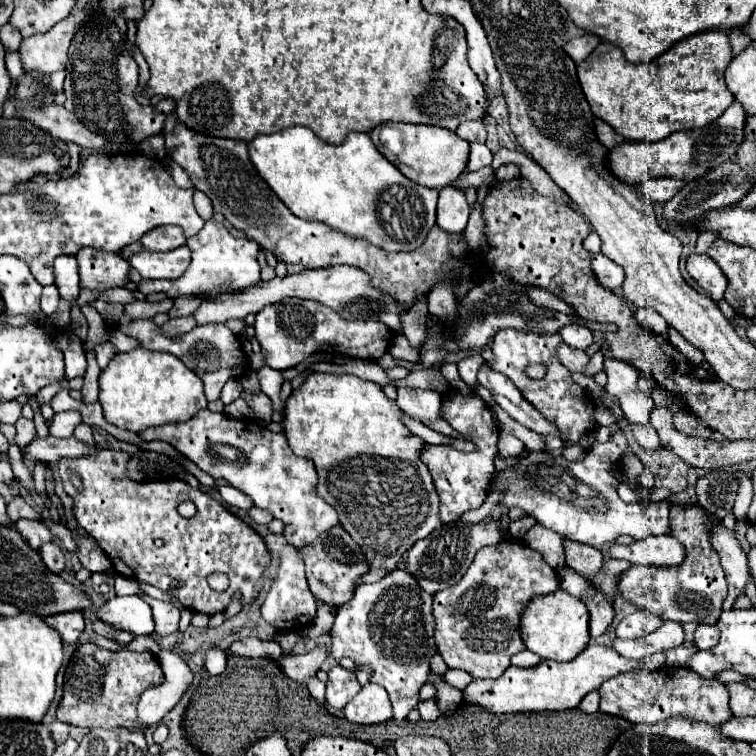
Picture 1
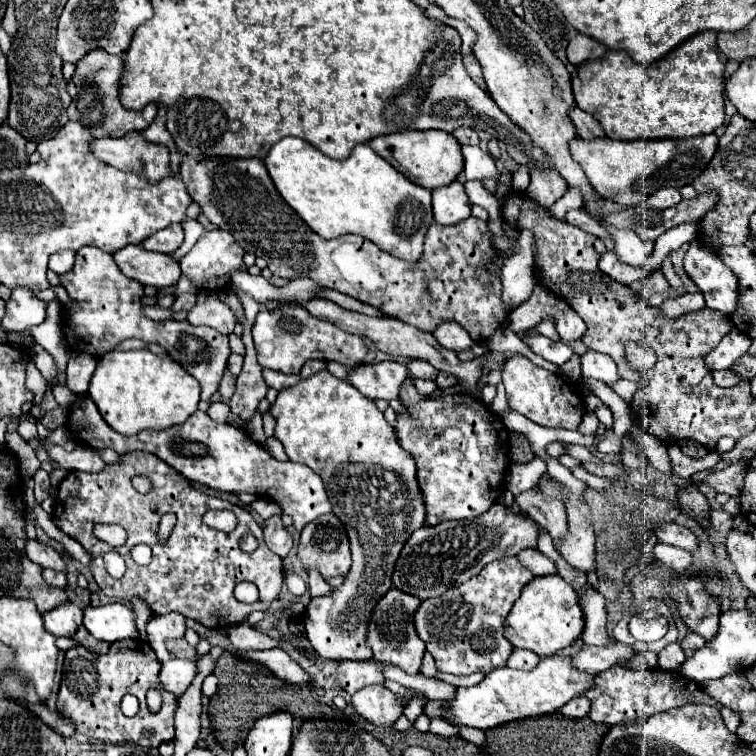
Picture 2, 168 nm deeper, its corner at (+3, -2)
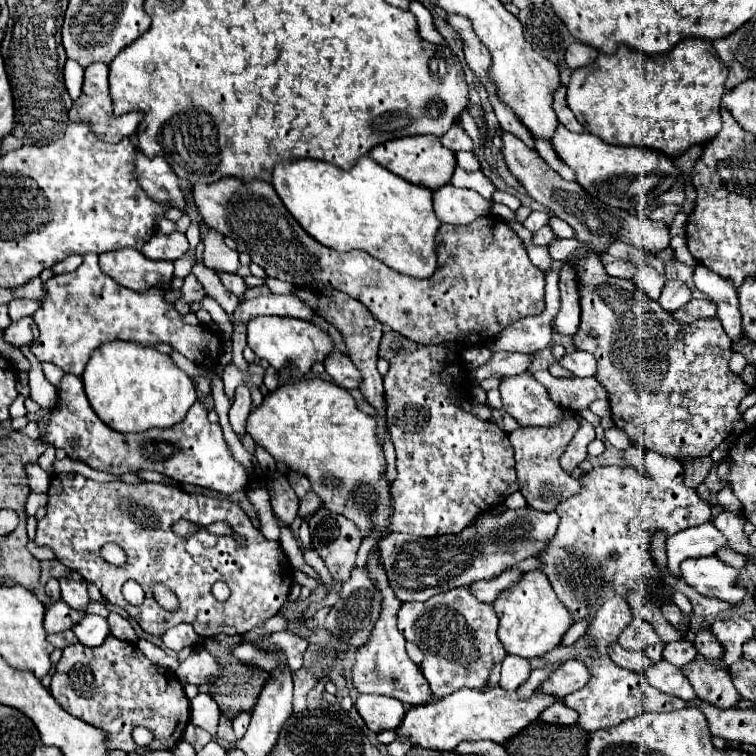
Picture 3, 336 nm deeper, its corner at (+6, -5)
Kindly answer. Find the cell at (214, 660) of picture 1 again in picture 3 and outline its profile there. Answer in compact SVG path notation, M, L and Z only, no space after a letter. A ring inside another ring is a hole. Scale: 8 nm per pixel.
M200 693L190 701L190 721L196 727L202 727L210 735L214 735L218 727L218 719L220 719L220 709L208 693Z

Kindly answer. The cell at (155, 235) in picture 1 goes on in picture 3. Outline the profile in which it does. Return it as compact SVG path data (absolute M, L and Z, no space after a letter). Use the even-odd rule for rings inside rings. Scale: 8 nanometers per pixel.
M156 233L144 247L142 255L154 261L176 261L188 251L188 239L184 233Z

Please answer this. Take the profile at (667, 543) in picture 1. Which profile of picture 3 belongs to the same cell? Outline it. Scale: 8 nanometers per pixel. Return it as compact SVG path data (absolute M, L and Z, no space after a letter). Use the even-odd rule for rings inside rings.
M718 557L682 561L682 577L690 587L706 597L738 603L746 595L746 585L740 573L734 567L722 563Z

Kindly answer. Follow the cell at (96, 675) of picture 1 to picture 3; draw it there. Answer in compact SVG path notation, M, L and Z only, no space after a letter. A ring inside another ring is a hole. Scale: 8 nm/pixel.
M112 635L96 649L82 643L68 645L56 665L50 693L74 717L106 729L110 749L122 749L126 753L142 753L144 749L138 745L134 749L134 727L146 727L154 733L150 747L172 749L182 739L190 721L190 701L176 675L148 661L134 643L118 641Z

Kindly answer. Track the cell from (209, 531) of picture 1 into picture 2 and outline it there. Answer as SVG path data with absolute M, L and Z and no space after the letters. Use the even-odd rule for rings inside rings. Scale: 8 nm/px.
M129 452L121 456L117 464L107 464L103 468L103 484L97 476L73 470L59 484L59 494L53 510L55 526L67 536L75 538L91 556L93 556L93 576L99 588L107 596L115 596L121 600L131 600L133 596L141 596L155 614L179 612L207 628L229 628L243 620L247 612L267 610L271 600L275 600L281 592L283 584L283 568L281 556L271 552L263 540L261 526L253 520L253 516L235 504L229 504L221 498L207 496L193 488L185 476L177 470L169 468L163 460L149 452ZM147 476L151 480L151 490L147 494L139 494L131 478ZM73 494L79 494L81 500L75 500ZM205 510L231 510L237 516L237 526L233 532L221 532L209 528L201 522ZM165 512L177 514L177 524L171 532L171 538L165 544L159 544L157 526L159 518ZM95 524L119 524L127 532L127 542L123 546L109 546L107 542L93 536ZM245 534L253 534L259 542L255 552L243 552L239 540ZM135 544L149 544L153 550L151 566L139 566L131 558L131 548ZM105 552L119 552L127 564L127 572L123 578L113 578L107 574L103 564ZM239 582L253 582L259 588L257 604L241 604L233 596L233 588Z

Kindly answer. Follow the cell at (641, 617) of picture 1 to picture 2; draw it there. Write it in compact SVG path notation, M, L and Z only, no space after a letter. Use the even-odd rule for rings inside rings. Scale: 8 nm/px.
M625 614L619 622L617 622L617 626L613 628L613 638L615 640L619 640L619 642L625 642L625 644L631 644L631 646L635 646L635 638L631 636L631 632L629 632L629 620L631 620L631 614Z

